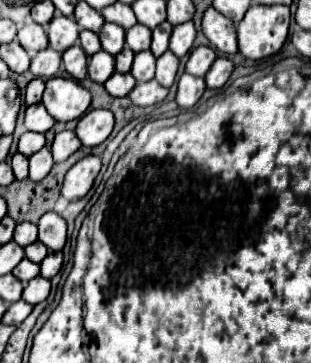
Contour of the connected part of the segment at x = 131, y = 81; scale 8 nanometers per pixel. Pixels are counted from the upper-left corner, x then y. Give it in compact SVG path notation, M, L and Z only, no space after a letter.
M114 73L106 83L106 91L112 95L112 97L126 97L136 85L136 79L130 75L130 73Z

